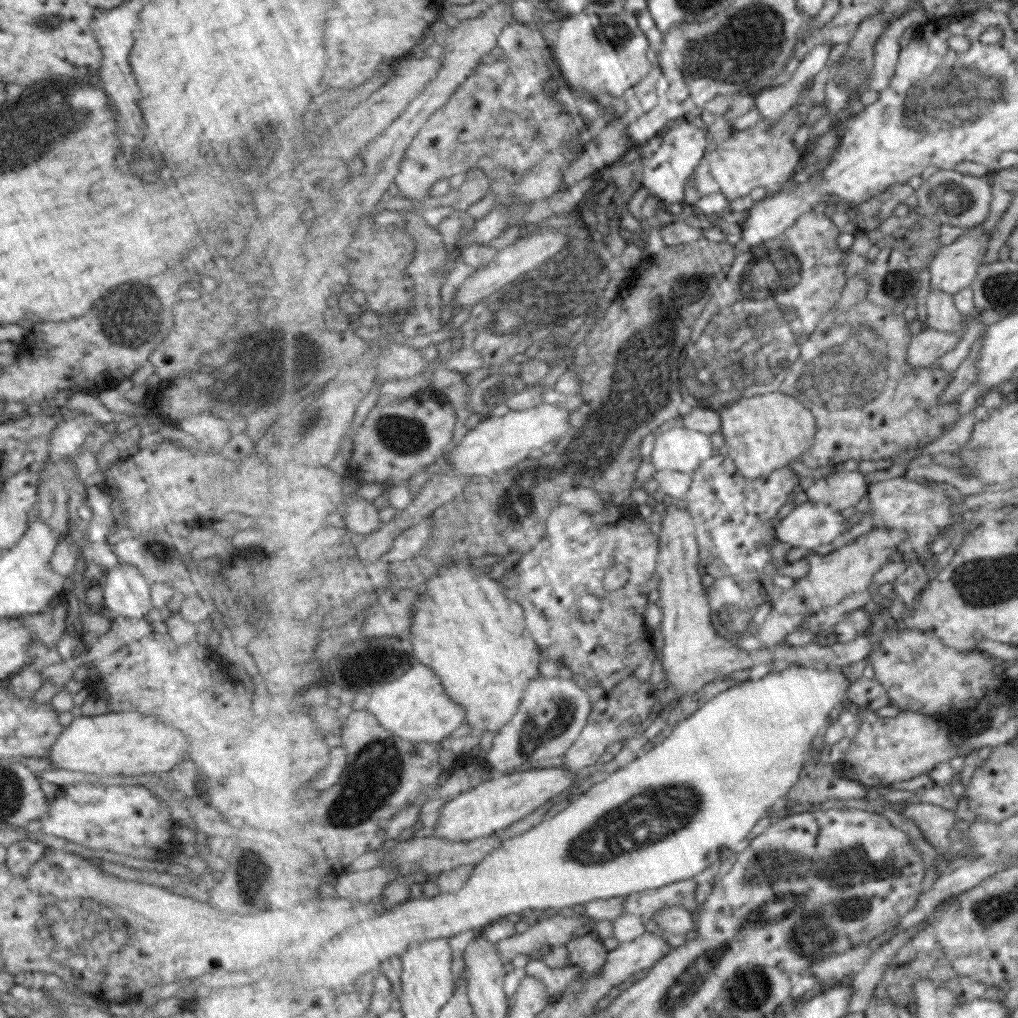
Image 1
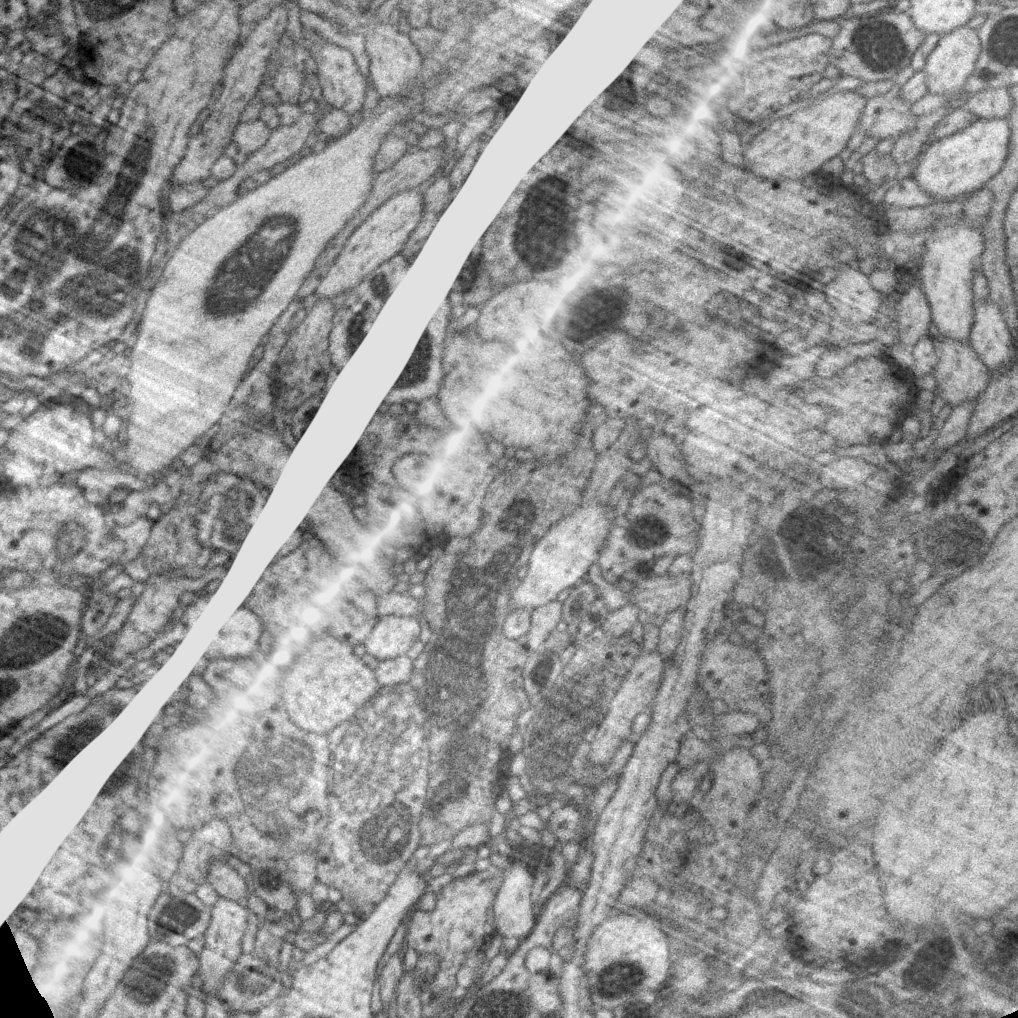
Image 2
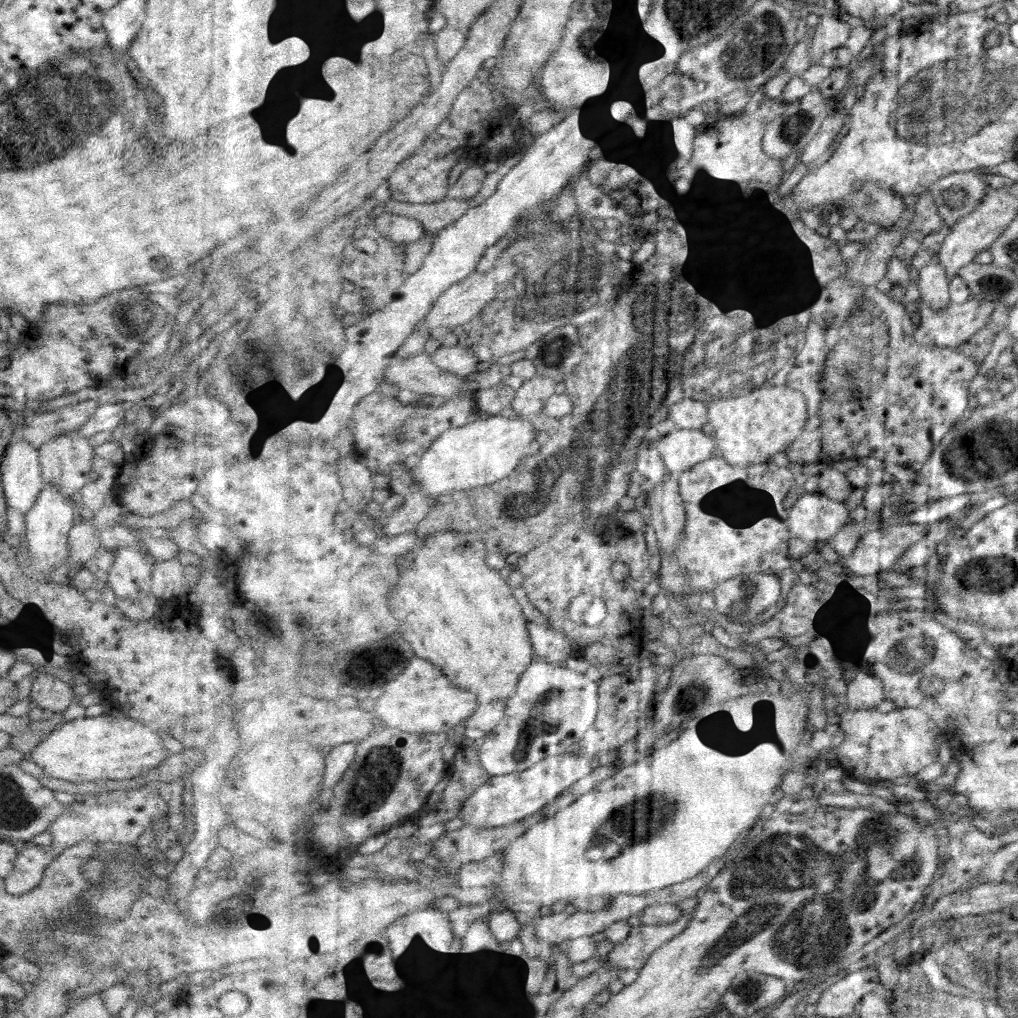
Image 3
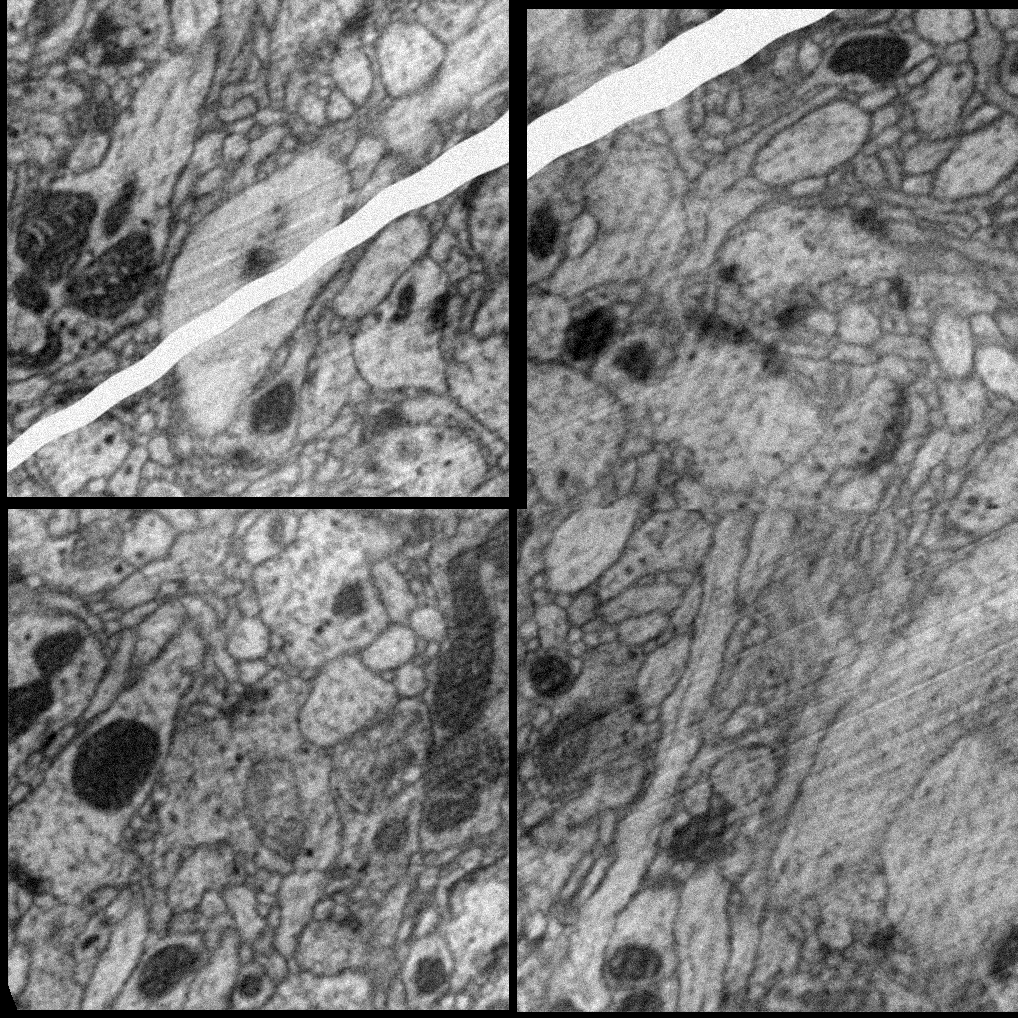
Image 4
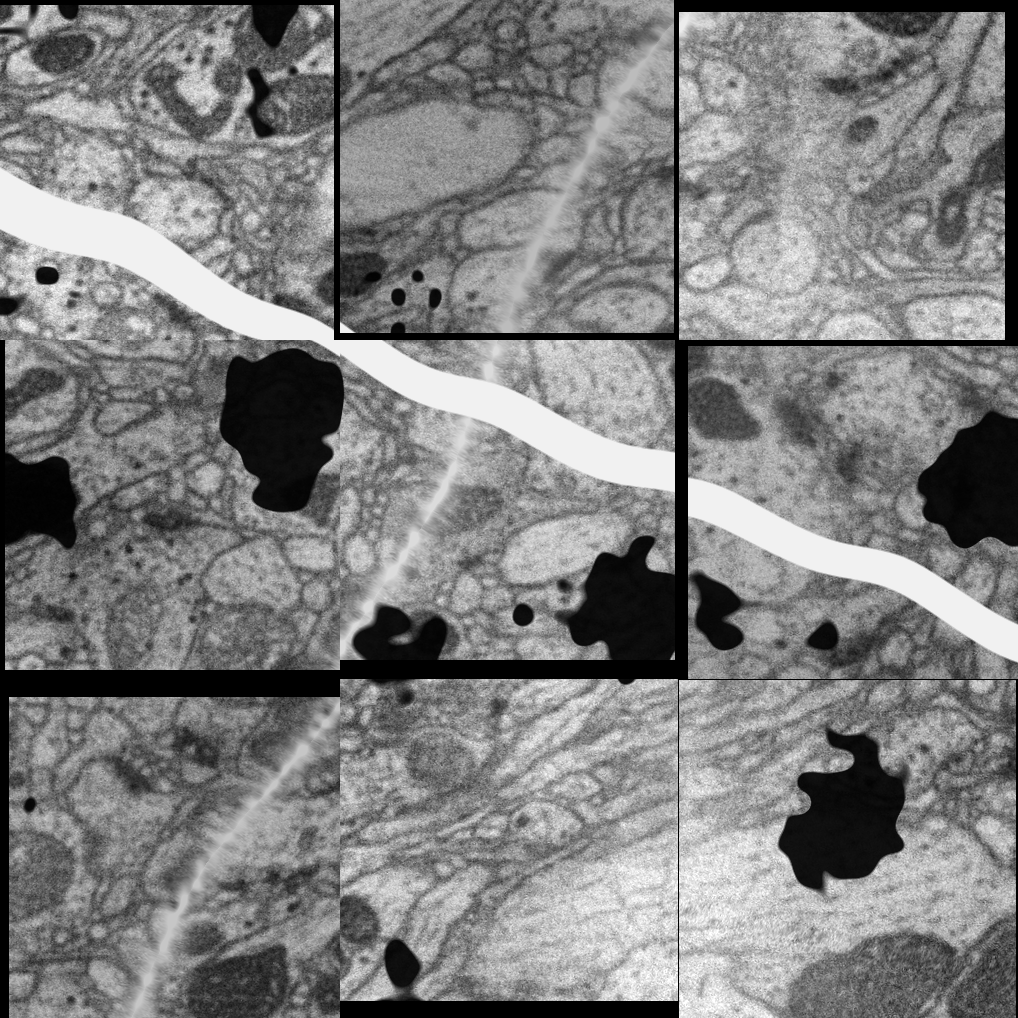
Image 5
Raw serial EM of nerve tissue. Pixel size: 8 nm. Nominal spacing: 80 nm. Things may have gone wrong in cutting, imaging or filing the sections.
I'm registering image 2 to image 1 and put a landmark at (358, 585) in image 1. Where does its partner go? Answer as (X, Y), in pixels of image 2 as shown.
(635, 381)

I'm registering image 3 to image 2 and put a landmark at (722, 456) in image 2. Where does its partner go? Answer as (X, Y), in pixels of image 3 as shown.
(306, 480)

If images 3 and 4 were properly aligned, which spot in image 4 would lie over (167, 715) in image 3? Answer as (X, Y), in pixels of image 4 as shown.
(762, 206)

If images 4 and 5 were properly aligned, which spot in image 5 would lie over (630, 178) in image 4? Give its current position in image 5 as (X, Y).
(787, 249)

